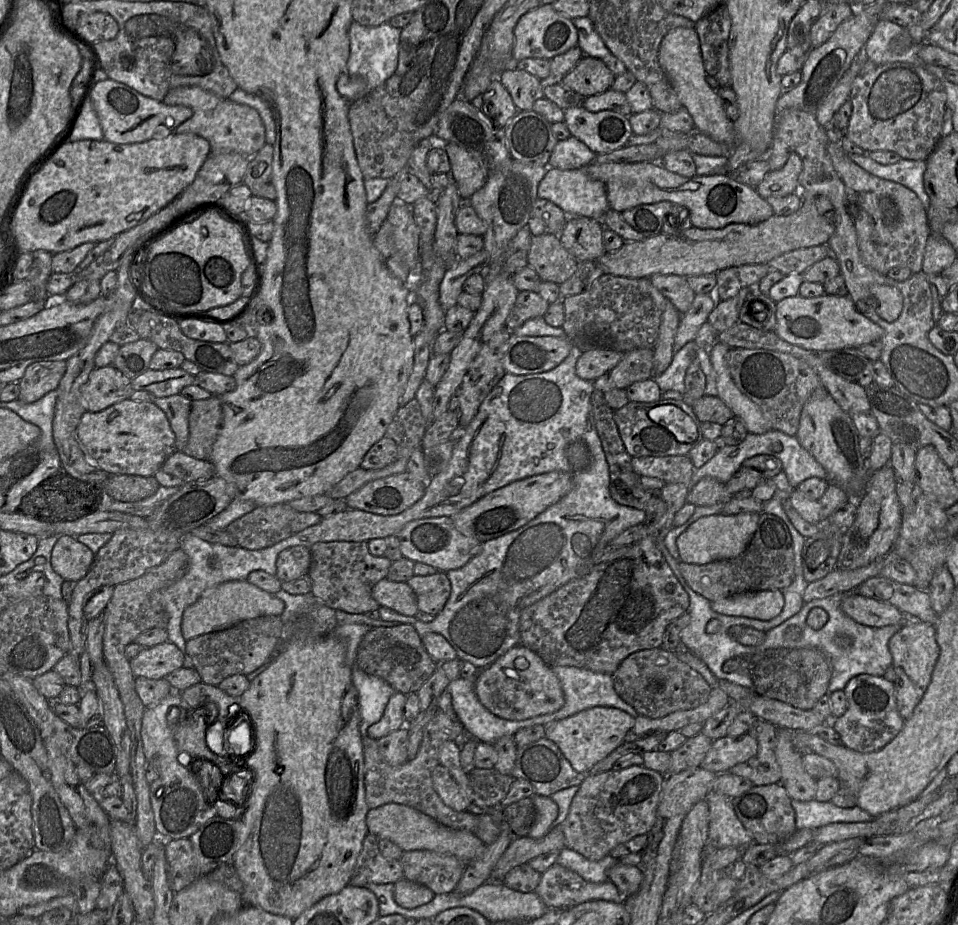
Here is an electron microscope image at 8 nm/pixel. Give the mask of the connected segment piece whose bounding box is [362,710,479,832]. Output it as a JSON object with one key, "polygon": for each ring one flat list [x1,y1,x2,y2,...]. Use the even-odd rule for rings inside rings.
{"polygon":[[438,710,423,728,423,738,416,757,399,766,391,766,384,760,375,739,369,736,362,738,365,799,369,809,388,803,403,804,430,816,446,827,474,832,479,822,478,815,468,810,456,811,445,805,434,790,432,780,433,769,440,764,440,746,446,741,463,742,467,737,460,721,452,721,444,712]]}

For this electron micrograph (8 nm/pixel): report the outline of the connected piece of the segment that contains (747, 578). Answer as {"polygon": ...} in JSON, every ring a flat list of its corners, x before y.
{"polygon":[[761,513,751,541,739,556,707,564,679,561,678,569,687,585,710,602,747,592,783,590,795,577,792,537,781,518]]}

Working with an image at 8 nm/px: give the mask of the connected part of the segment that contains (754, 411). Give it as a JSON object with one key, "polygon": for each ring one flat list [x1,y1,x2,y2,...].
{"polygon":[[716,342,709,350,711,365,716,374,717,396,733,412,735,418,744,423,749,433,764,434,772,429,771,425,759,406,735,385,726,361,729,349,726,344]]}

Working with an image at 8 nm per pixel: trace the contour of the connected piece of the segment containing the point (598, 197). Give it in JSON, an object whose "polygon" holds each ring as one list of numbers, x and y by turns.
{"polygon":[[546,168,546,173,539,183,537,197,556,204,567,217,588,217,602,220,608,210,606,185,604,182,589,177,584,168,561,170]]}

